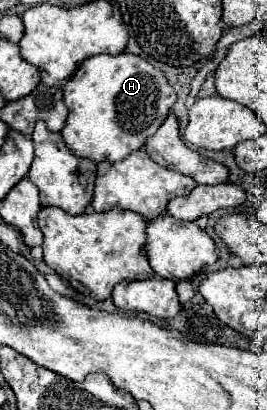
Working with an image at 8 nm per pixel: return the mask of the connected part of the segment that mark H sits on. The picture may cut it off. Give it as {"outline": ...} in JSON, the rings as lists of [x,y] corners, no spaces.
{"outline":[[[121,52],[117,56],[111,54],[97,54],[87,58],[77,72],[71,76],[71,80],[63,86],[63,102],[69,110],[65,126],[61,130],[63,140],[71,150],[75,150],[77,156],[89,158],[93,162],[119,162],[127,158],[131,152],[143,148],[145,140],[157,132],[161,122],[171,112],[171,106],[175,104],[177,94],[167,82],[165,74],[157,68],[153,68],[145,58]]]}

